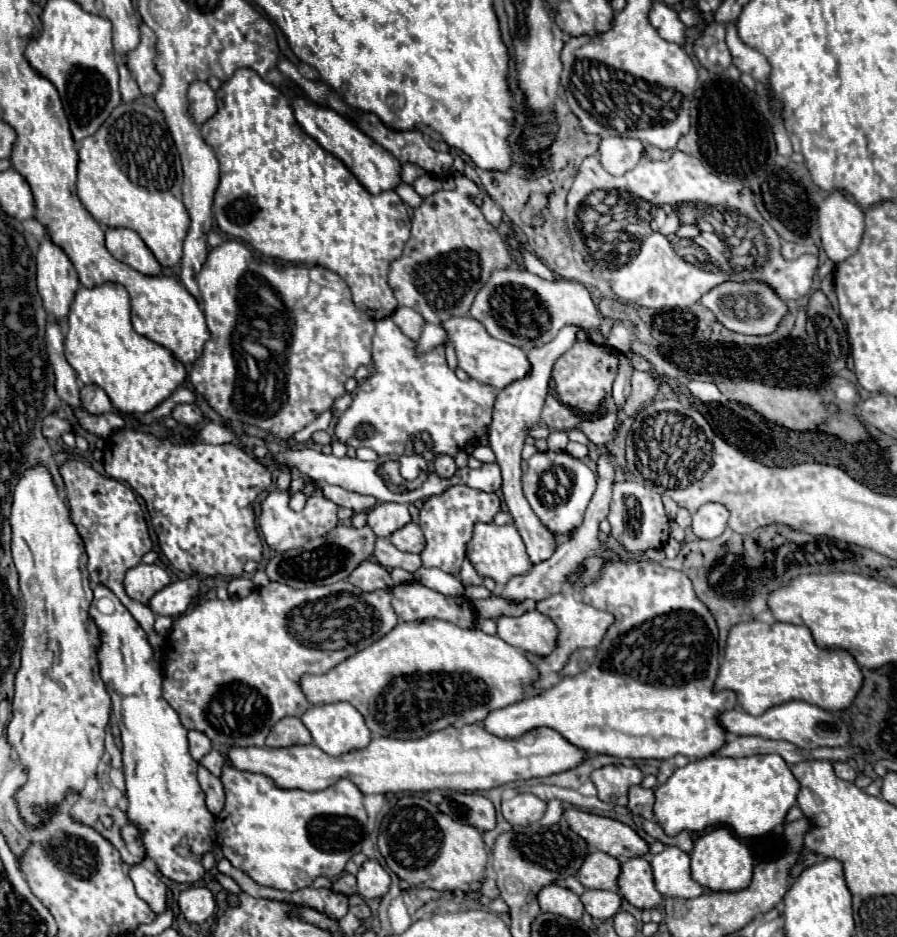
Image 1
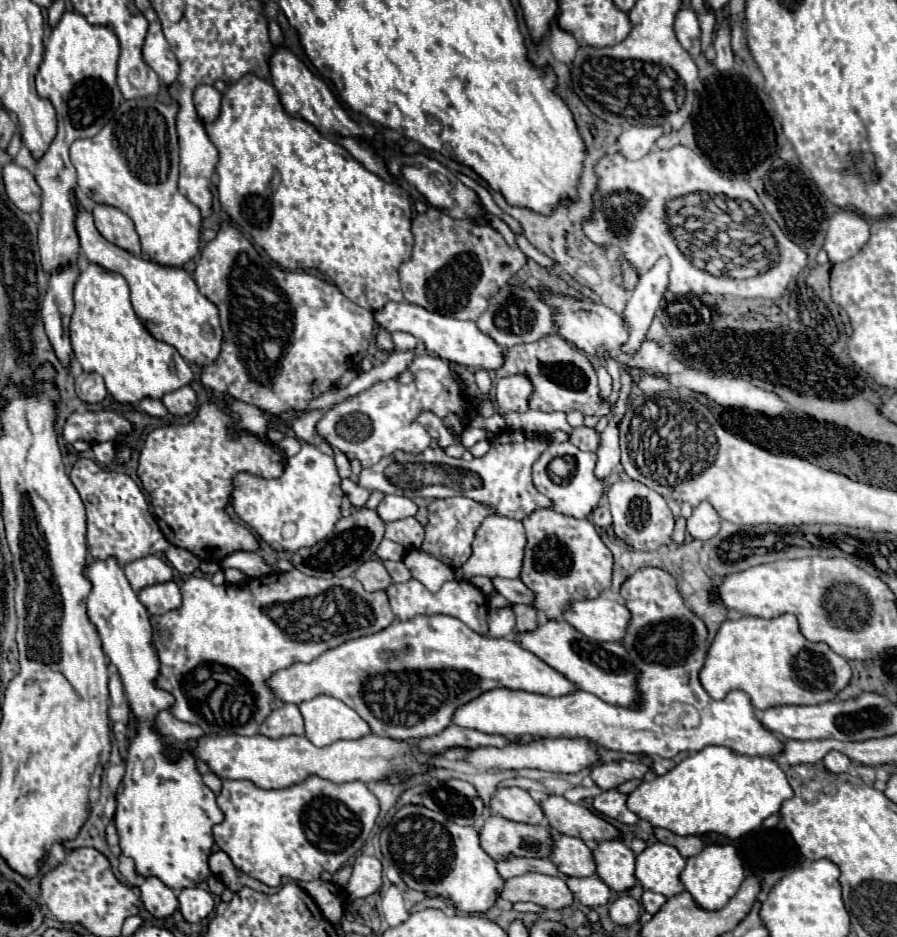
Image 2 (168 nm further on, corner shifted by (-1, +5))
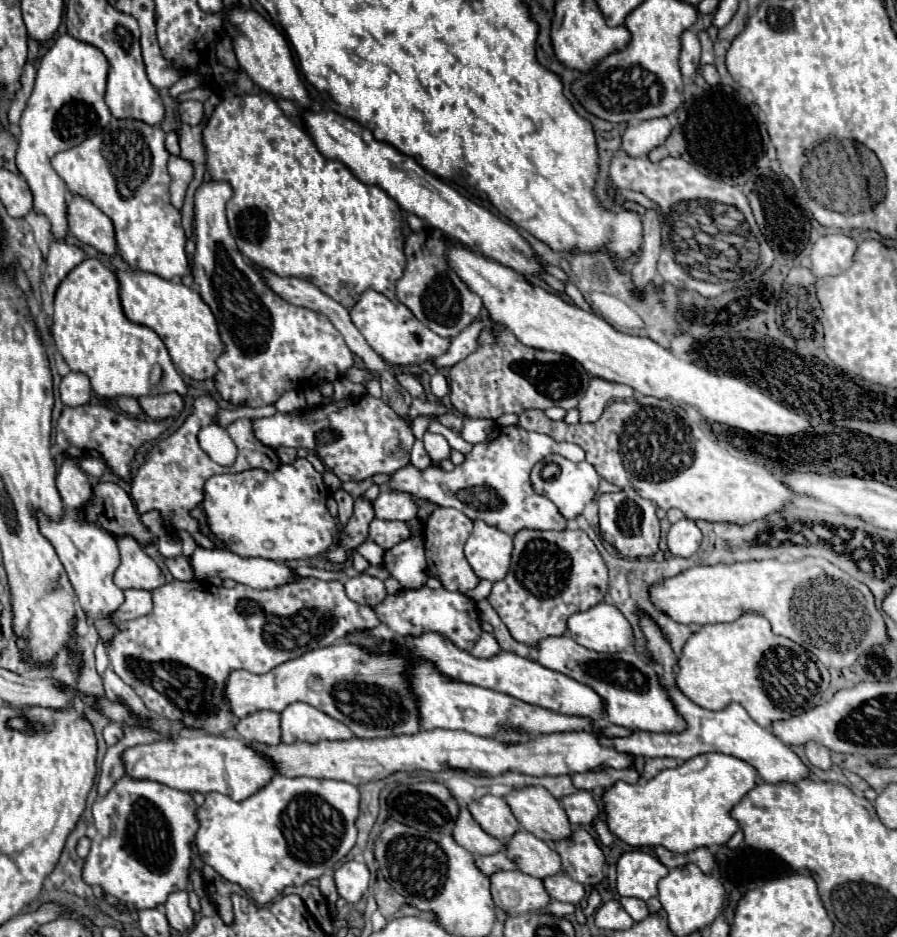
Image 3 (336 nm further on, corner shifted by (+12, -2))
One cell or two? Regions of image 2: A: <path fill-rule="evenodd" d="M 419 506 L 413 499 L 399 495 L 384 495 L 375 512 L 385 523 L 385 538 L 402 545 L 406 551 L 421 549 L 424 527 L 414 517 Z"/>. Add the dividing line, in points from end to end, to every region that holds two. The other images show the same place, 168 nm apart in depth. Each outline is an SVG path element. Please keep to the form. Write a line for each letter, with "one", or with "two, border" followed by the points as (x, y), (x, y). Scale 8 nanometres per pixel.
A: two, border (413, 517), (403, 517), (385, 523)

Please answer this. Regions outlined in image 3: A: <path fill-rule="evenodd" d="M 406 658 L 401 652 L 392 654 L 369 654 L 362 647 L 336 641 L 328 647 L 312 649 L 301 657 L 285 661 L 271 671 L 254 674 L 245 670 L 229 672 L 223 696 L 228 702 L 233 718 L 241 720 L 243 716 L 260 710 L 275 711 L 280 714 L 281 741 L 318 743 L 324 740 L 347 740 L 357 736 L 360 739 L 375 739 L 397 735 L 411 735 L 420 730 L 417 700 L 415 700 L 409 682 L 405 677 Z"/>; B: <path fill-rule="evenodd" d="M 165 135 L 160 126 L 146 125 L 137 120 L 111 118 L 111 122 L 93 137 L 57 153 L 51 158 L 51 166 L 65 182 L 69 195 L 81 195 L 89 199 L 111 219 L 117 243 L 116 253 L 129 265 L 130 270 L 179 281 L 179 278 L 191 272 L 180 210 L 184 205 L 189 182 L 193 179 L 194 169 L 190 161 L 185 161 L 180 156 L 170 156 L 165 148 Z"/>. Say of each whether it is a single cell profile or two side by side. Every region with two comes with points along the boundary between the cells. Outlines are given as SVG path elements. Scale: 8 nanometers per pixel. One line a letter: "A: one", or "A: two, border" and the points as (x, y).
A: two, border (280, 714), (291, 702), (307, 702), (342, 722), (354, 735)
B: two, border (170, 156), (167, 159), (167, 171), (170, 177), (169, 200), (179, 210)

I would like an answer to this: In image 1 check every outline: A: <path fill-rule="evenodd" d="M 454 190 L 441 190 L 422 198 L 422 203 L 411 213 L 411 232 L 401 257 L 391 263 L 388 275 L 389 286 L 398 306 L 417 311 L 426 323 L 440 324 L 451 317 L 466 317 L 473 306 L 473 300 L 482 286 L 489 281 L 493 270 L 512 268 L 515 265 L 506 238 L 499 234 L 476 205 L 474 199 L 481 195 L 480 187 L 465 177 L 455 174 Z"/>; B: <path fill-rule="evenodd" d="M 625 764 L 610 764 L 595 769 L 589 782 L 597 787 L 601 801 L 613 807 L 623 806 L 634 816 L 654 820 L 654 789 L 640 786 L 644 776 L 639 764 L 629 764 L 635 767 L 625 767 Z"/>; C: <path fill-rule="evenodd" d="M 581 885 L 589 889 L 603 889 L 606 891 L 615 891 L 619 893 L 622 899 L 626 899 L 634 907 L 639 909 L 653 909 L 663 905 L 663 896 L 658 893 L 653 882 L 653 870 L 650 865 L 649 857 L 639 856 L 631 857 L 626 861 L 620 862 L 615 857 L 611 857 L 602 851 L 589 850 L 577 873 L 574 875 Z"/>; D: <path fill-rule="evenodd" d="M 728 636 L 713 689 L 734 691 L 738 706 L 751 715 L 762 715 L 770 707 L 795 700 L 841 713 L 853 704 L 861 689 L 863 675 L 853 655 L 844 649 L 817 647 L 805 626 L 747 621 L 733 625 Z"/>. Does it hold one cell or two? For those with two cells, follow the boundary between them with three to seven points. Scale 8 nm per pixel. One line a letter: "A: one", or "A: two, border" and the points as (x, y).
A: one
B: two, border (639, 786), (632, 785), (627, 790), (625, 806)
C: two, border (620, 862), (620, 870), (616, 878), (618, 891)
D: one

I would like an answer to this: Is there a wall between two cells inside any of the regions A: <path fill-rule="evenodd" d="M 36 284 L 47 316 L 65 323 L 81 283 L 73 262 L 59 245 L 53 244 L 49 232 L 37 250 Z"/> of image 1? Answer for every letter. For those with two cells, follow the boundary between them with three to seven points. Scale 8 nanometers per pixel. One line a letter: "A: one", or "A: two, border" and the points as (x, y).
A: one

